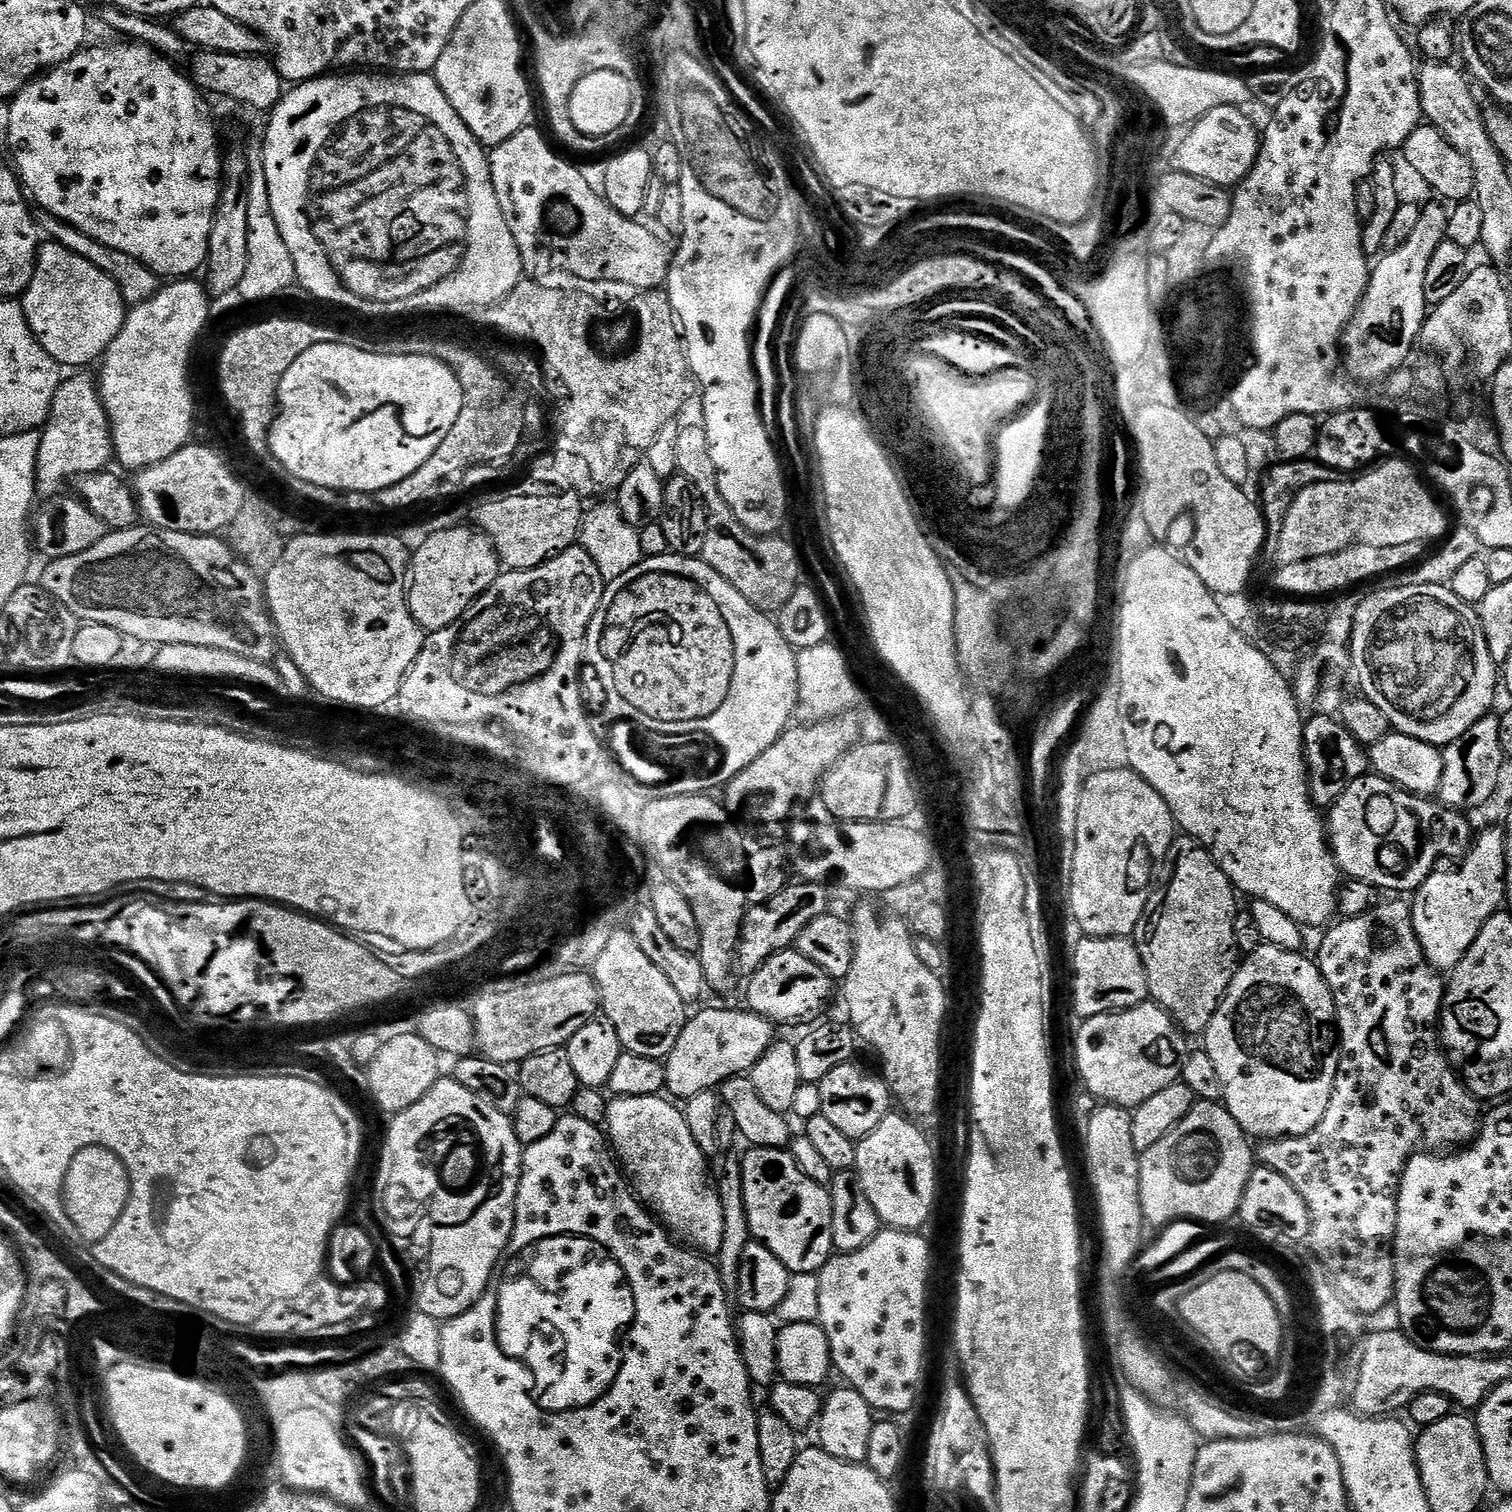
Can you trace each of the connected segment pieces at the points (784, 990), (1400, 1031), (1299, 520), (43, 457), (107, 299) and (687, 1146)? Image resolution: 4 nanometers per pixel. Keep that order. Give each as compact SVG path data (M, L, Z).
M795 950L774 954L760 969L751 973L747 980L747 1011L777 1023L814 1015L831 998L834 987L834 981L826 974L826 970L814 966L810 958Z
M1400 898L1389 900L1392 900L1389 904L1380 902L1373 905L1370 911L1341 919L1339 921L1341 924L1333 923L1323 933L1325 936L1324 941L1320 944L1318 963L1320 972L1323 974L1325 982L1330 986L1332 997L1336 1003L1340 1069L1334 1082L1330 1106L1326 1106L1326 1114L1322 1114L1322 1122L1318 1122L1318 1126L1313 1132L1307 1132L1301 1136L1268 1138L1261 1143L1264 1145L1258 1148L1259 1163L1265 1168L1282 1174L1282 1178L1286 1178L1286 1182L1290 1182L1290 1186L1294 1186L1294 1190L1298 1190L1298 1194L1302 1194L1302 1202L1306 1202L1306 1210L1310 1218L1307 1247L1312 1247L1311 1255L1319 1260L1320 1265L1328 1271L1332 1284L1340 1291L1340 1297L1364 1318L1369 1318L1368 1316L1374 1315L1375 1312L1382 1311L1387 1304L1389 1307L1396 1294L1396 1262L1394 1259L1396 1215L1398 1214L1396 1191L1400 1188L1400 1179L1404 1173L1405 1165L1408 1164L1409 1157L1415 1156L1425 1146L1432 1150L1439 1149L1439 1144L1467 1146L1475 1141L1482 1123L1481 1105L1476 1097L1468 1091L1468 1085L1464 1083L1458 1075L1457 1069L1450 1063L1448 1053L1444 1051L1440 1042L1438 1025L1440 1007L1444 1004L1445 981L1442 979L1441 973L1431 968L1427 960L1424 959L1424 951L1414 934L1411 905L1405 901L1403 904Z
M1388 460L1385 464L1379 464L1361 471L1355 478L1335 478L1297 491L1288 503L1284 521L1281 522L1281 533L1274 544L1275 563L1289 564L1322 554L1334 554L1350 544L1406 546L1409 542L1427 545L1431 540L1443 541L1449 535L1450 523L1448 524L1448 516L1444 513L1445 505L1440 505L1432 497L1433 489L1427 483L1424 485L1419 474L1404 460Z
M72 374L61 379L58 390L52 399L52 409L48 421L40 432L41 445L38 447L36 466L36 491L41 497L52 498L61 491L64 483L75 481L77 477L90 475L91 472L105 471L113 463L112 428L108 425L108 415L100 401L100 389L97 381L84 374Z
M55 242L41 243L36 254L34 278L23 294L22 303L30 330L36 335L46 354L50 354L50 358L57 360L65 369L72 368L68 370L83 369L80 368L83 364L95 365L103 357L110 342L118 338L126 315L126 305L114 278L98 270L94 262L78 258L74 250L66 250L66 246Z
M663 1095L646 1098L617 1096L608 1105L606 1136L623 1171L634 1185L635 1195L643 1201L648 1211L677 1241L683 1242L689 1249L701 1254L716 1254L722 1246L722 1202L713 1177L708 1177L708 1164L704 1161L707 1160L706 1153L700 1149L698 1142L694 1142L694 1134L690 1134L690 1126L686 1126L683 1111Z

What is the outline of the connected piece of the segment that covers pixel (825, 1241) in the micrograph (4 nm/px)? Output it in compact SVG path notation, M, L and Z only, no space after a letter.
M749 1147L748 1153L744 1152L741 1159L742 1170L742 1190L744 1191L745 1200L745 1216L749 1222L749 1230L751 1235L755 1237L759 1243L766 1245L772 1251L774 1258L778 1258L778 1262L782 1262L782 1266L786 1266L786 1270L793 1274L812 1274L819 1273L822 1266L826 1266L826 1262L834 1254L832 1247L832 1193L827 1187L819 1185L813 1179L808 1178L799 1168L799 1163L792 1156L792 1153L782 1148L754 1148Z

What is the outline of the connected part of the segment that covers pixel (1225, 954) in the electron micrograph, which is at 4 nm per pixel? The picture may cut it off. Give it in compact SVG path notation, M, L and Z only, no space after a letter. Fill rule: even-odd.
M1184 834L1173 839L1166 864L1168 877L1148 900L1134 943L1146 966L1149 997L1165 1008L1185 1033L1200 1034L1224 1001L1238 967L1234 938L1238 893L1193 836Z

